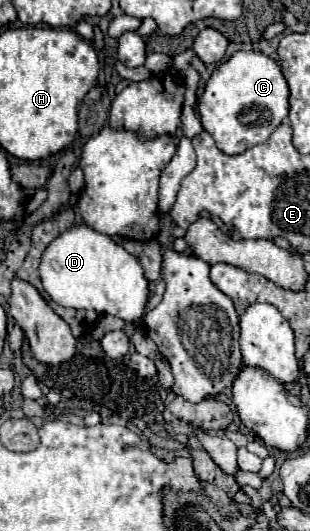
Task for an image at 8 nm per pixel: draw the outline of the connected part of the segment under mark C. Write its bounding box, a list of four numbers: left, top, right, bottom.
[198,50,290,156]

